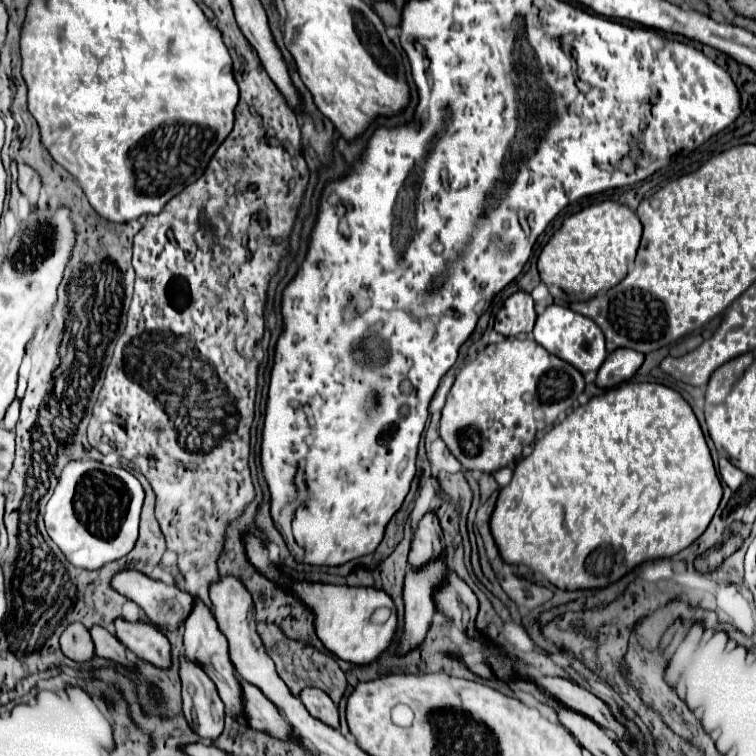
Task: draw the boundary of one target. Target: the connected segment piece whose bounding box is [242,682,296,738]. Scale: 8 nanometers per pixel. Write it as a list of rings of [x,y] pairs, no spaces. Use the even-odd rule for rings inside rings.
[[[242,682],[244,692],[244,712],[248,718],[248,724],[254,730],[268,730],[268,734],[274,734],[272,738],[292,738],[296,736],[294,728],[286,722],[286,718],[280,714],[280,710],[260,692],[256,686]]]

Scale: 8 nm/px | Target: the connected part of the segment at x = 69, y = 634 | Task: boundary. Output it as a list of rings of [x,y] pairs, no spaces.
[[[78,622],[70,624],[64,630],[64,634],[60,636],[60,646],[62,646],[62,652],[74,662],[90,662],[96,656],[94,642],[92,642],[92,636],[88,634],[88,628],[84,628]]]

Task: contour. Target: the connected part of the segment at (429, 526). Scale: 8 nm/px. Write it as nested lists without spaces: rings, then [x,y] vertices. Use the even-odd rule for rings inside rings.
[[[426,514],[418,524],[418,534],[412,542],[412,550],[408,558],[410,566],[414,570],[416,566],[424,566],[424,562],[428,562],[428,558],[436,558],[436,554],[440,554],[444,546],[446,546],[446,540],[438,524],[438,518],[434,514]]]

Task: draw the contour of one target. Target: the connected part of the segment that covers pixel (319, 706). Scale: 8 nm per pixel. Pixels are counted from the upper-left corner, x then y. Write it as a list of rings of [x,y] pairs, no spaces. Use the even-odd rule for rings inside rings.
[[[304,688],[300,692],[300,700],[314,718],[322,720],[324,724],[328,724],[332,728],[338,728],[338,708],[324,690],[320,690],[320,688]]]

